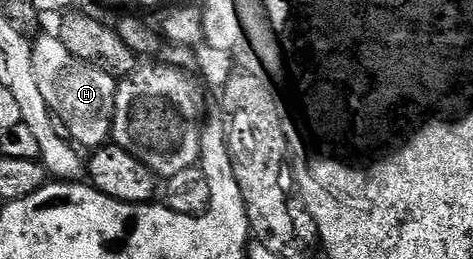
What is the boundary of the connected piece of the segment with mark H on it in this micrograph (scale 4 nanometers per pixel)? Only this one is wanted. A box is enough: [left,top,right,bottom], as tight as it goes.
[31,36,116,148]

